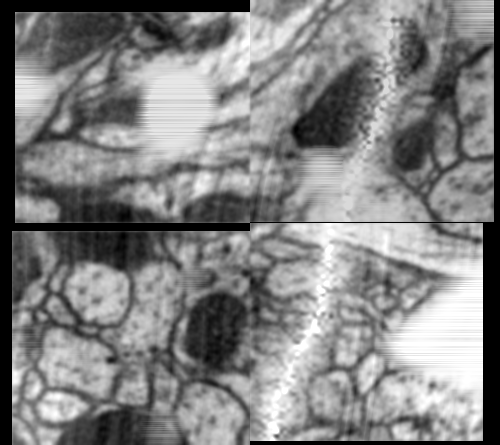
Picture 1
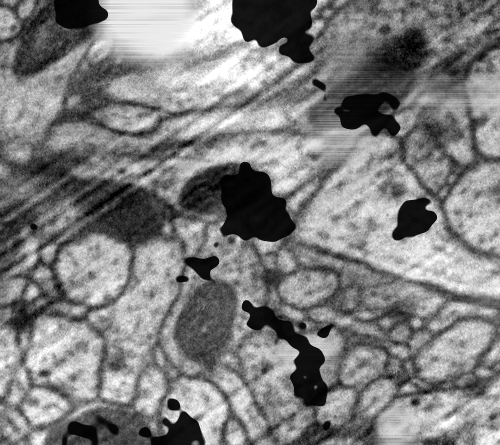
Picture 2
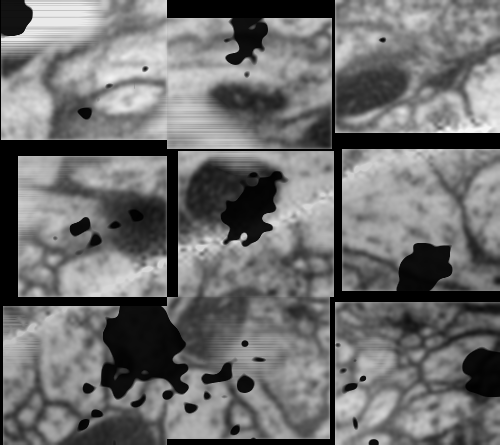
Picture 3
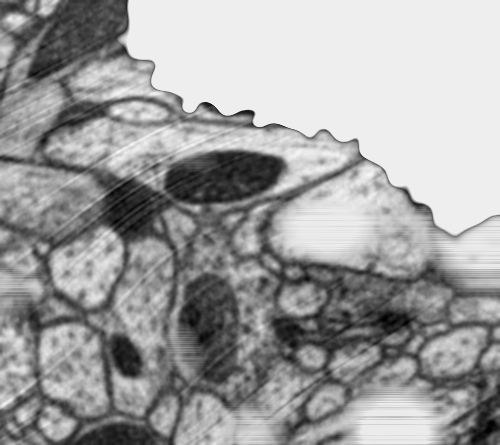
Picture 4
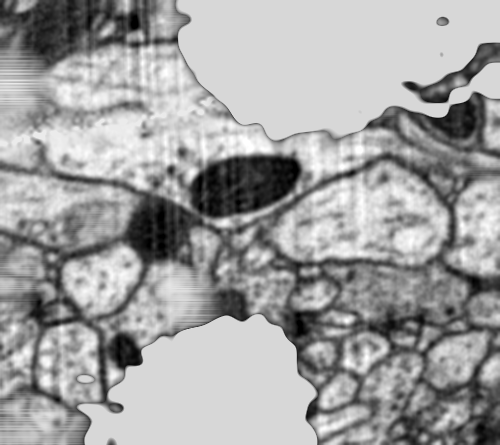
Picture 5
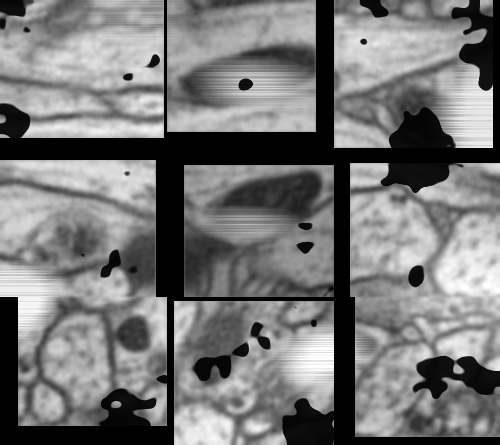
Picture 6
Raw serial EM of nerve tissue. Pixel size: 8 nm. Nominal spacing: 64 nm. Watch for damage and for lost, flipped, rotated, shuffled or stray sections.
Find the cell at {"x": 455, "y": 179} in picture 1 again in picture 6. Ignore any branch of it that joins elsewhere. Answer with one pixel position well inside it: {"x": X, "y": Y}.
{"x": 492, "y": 255}

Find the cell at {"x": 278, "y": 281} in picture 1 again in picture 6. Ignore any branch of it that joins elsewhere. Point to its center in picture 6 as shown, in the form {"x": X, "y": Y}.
{"x": 309, "y": 307}

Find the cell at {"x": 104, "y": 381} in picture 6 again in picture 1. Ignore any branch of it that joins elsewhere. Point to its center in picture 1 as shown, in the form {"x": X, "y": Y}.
{"x": 79, "y": 363}

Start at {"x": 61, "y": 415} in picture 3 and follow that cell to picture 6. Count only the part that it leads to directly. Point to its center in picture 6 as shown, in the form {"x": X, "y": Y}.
{"x": 48, "y": 407}

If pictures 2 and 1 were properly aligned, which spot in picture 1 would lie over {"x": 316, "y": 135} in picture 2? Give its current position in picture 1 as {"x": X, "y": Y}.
{"x": 301, "y": 152}

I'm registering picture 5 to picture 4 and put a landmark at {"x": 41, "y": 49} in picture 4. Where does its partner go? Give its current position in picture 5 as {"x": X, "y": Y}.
{"x": 15, "y": 50}

